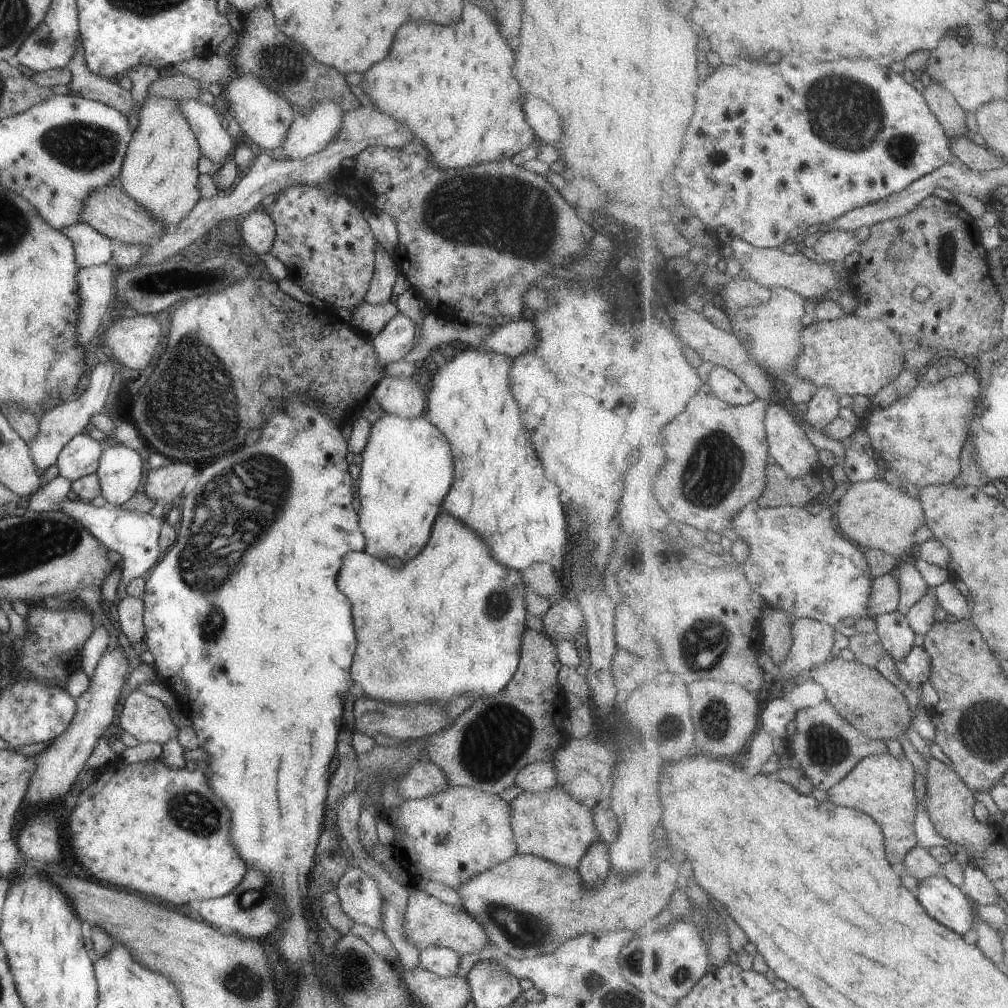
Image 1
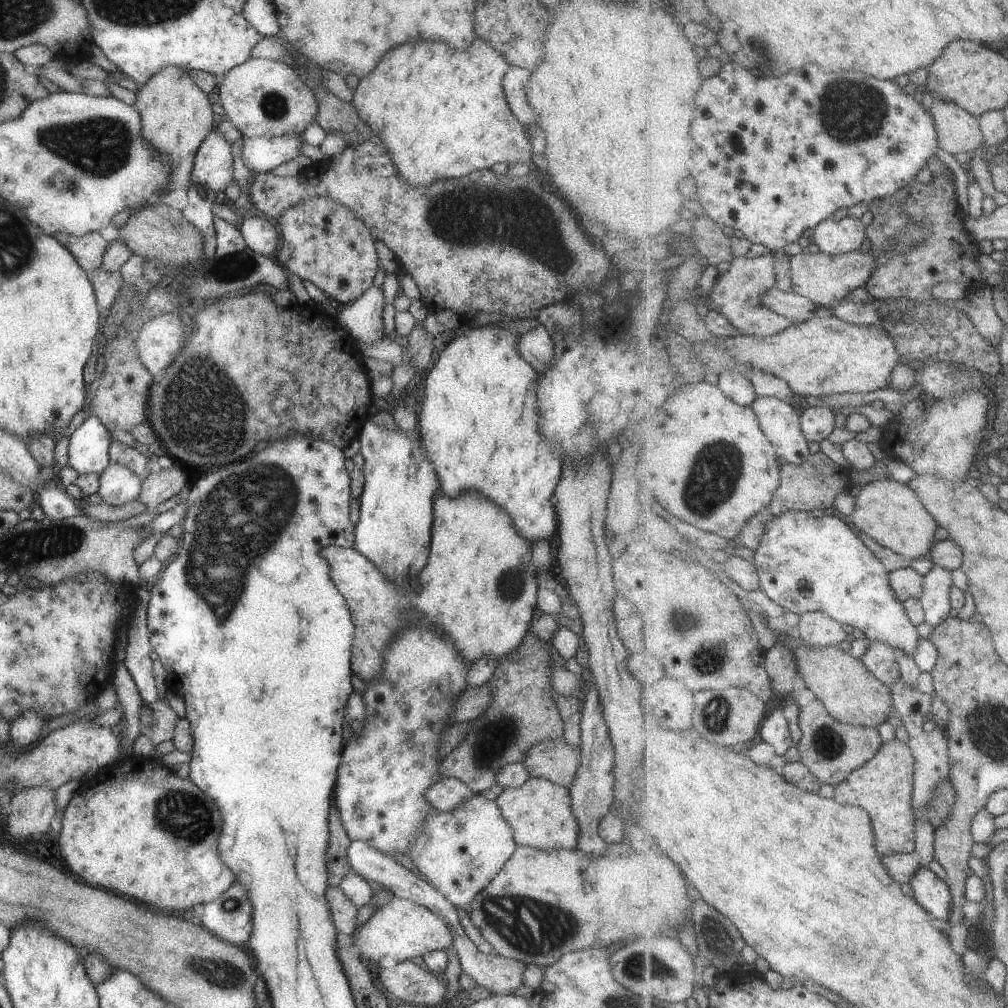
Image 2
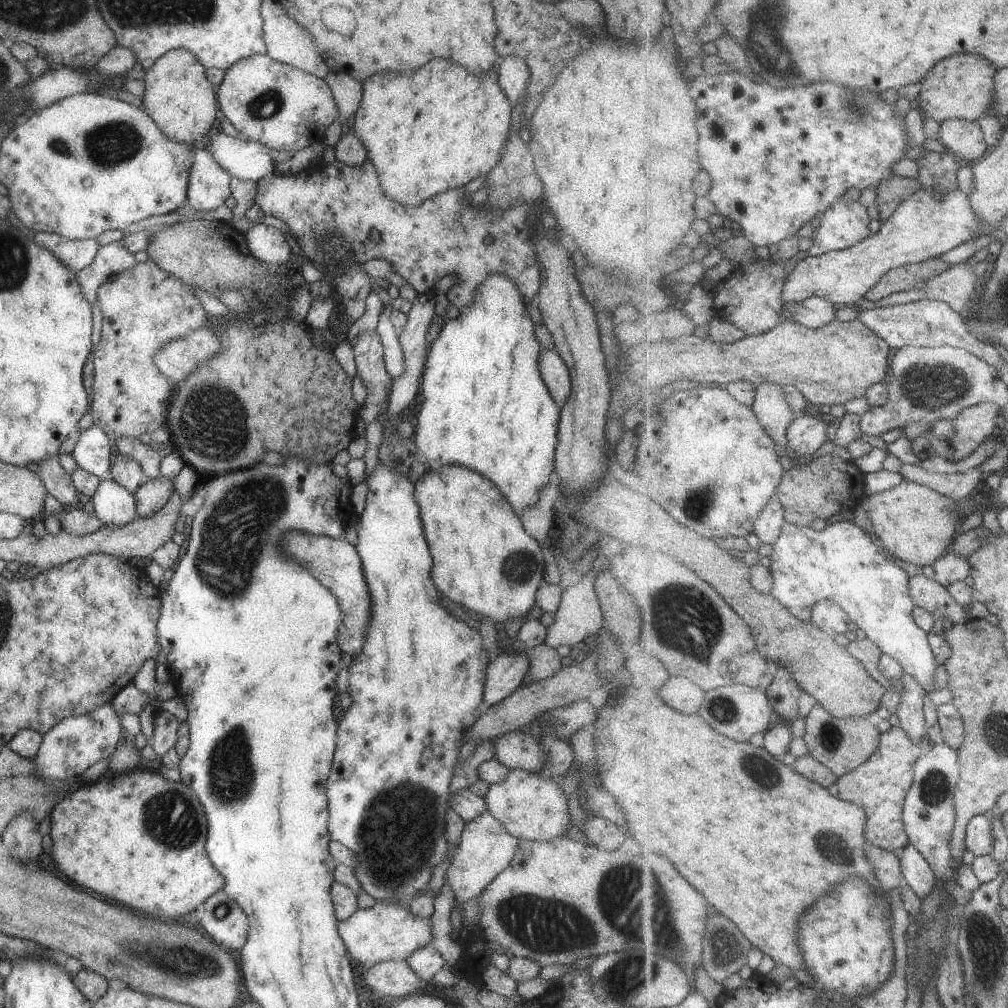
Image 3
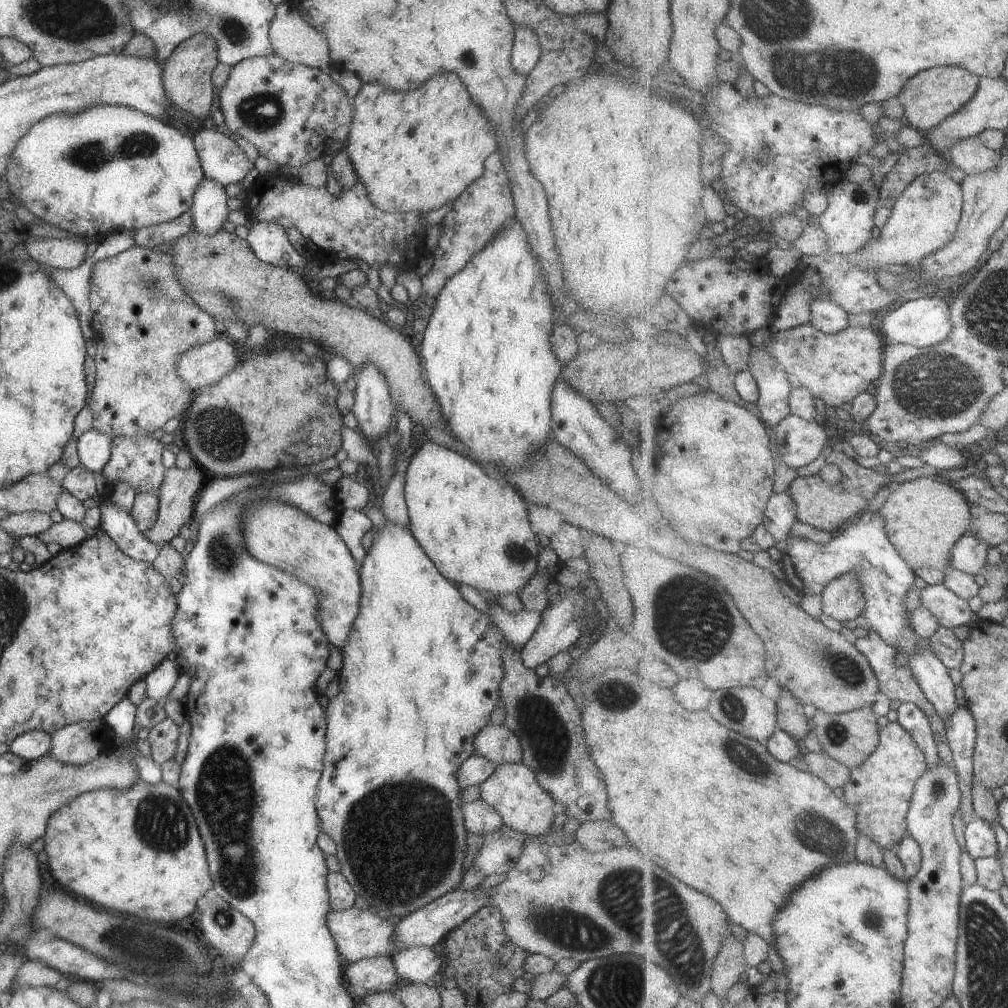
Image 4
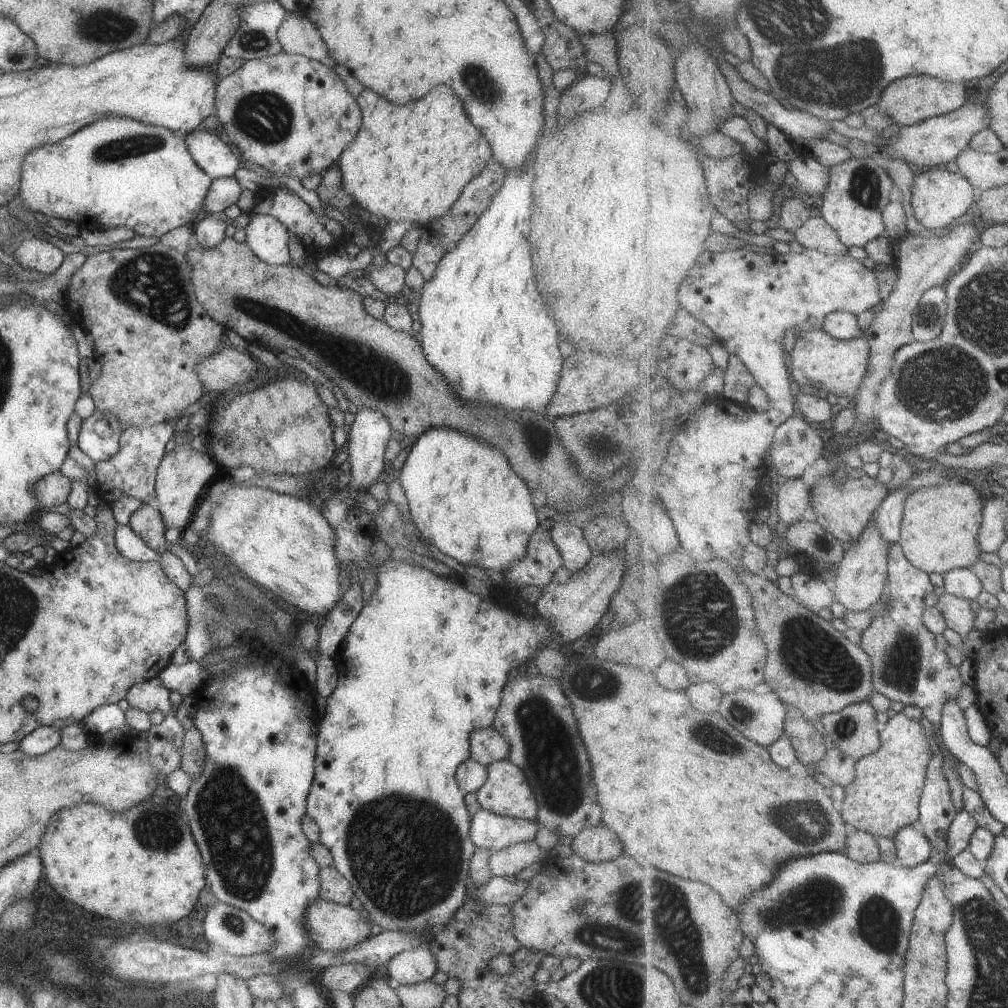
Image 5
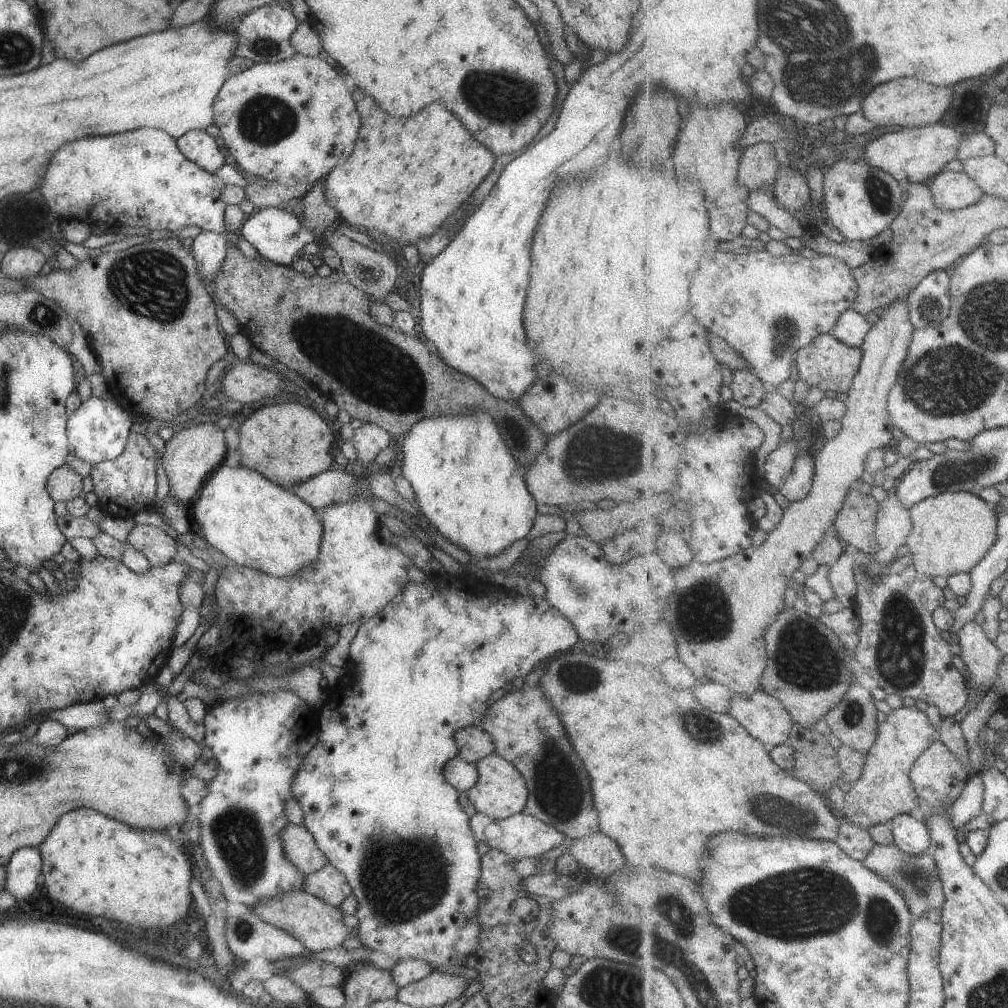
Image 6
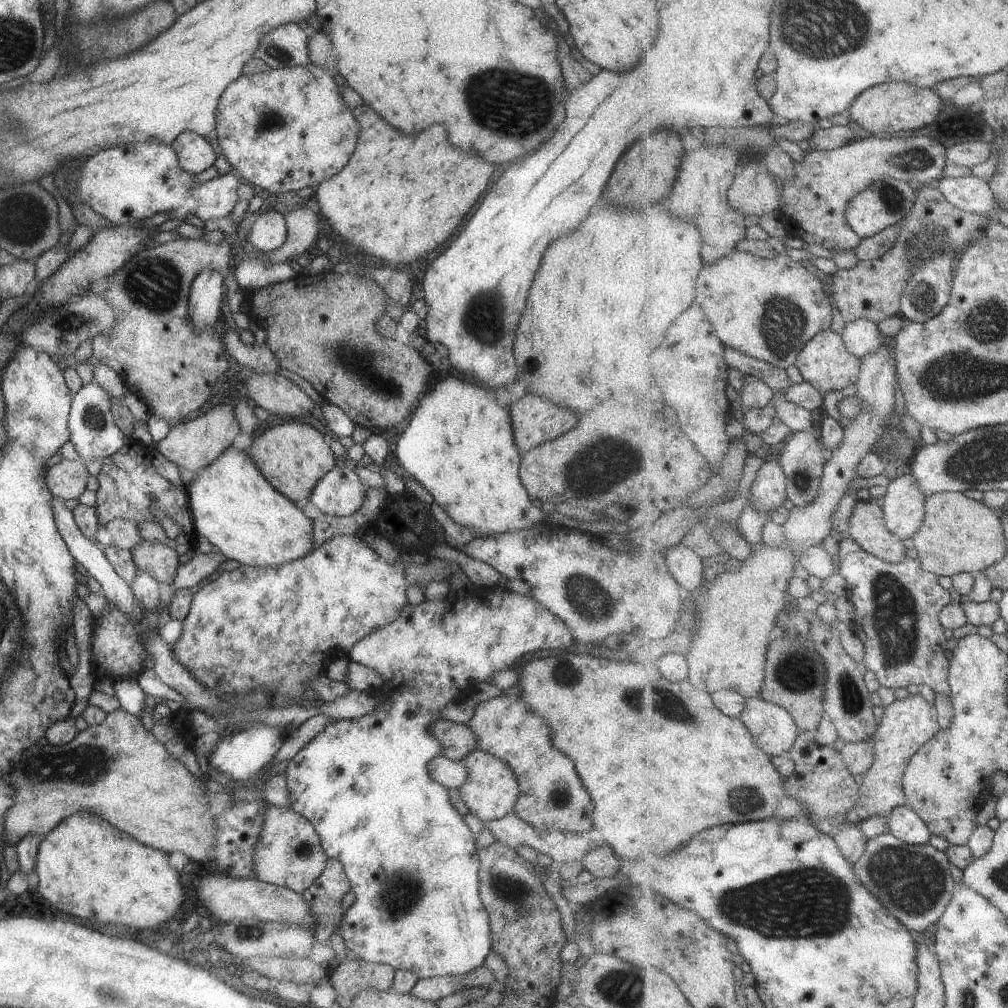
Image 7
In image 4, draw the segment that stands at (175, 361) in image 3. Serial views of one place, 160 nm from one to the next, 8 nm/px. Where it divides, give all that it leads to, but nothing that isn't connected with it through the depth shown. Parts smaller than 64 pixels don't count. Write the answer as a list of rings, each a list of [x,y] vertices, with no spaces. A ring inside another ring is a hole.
[[[217,336],[185,351],[177,359],[176,373],[192,390],[201,390],[231,372],[239,359],[233,346]]]

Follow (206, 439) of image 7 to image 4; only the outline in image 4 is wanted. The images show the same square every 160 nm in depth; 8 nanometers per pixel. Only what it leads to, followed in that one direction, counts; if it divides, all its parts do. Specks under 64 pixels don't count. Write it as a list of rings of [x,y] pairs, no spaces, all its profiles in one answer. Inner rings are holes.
[[[174,464],[166,467],[161,479],[161,484],[156,492],[159,501],[158,515],[156,521],[146,530],[143,536],[147,541],[157,544],[158,542],[169,542],[173,536],[179,534],[179,528],[185,525],[194,516],[194,504],[197,494],[205,482],[207,476],[198,466],[182,469]]]

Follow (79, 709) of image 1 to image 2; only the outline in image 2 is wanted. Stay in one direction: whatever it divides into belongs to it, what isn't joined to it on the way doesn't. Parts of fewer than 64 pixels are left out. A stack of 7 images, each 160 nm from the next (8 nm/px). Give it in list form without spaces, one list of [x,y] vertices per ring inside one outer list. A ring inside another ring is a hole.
[[[23,787],[17,790],[8,806],[7,834],[12,839],[25,840],[50,830],[50,820],[56,812],[55,788]]]

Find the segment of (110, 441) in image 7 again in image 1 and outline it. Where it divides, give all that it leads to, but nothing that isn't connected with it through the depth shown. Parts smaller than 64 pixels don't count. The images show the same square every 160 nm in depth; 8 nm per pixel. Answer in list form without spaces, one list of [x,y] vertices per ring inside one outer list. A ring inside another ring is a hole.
[[[90,434],[73,436],[57,455],[58,474],[73,482],[95,472],[100,454],[109,446],[108,441],[96,441]]]

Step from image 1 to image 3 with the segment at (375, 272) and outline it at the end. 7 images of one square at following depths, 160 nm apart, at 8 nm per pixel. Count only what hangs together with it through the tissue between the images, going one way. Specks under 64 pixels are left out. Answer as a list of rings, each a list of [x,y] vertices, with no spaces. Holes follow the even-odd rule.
[[[365,331],[352,347],[356,374],[363,381],[366,395],[357,410],[357,416],[367,424],[377,420],[381,406],[388,398],[392,379],[384,369],[382,344],[374,331]]]

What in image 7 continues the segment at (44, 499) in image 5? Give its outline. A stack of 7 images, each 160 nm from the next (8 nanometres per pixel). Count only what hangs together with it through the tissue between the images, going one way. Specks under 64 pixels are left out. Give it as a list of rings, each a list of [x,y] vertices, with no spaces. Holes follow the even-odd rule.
[[[61,459],[44,474],[44,481],[52,496],[64,501],[77,499],[85,490],[85,482],[89,474],[81,461]]]

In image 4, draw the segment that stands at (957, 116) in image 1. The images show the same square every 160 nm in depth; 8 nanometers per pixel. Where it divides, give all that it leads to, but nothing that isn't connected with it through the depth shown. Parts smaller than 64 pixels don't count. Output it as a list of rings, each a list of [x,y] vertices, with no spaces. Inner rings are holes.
[[[978,137],[959,141],[950,151],[949,159],[953,166],[966,175],[978,175],[996,169],[1002,161],[1003,153],[987,148]]]

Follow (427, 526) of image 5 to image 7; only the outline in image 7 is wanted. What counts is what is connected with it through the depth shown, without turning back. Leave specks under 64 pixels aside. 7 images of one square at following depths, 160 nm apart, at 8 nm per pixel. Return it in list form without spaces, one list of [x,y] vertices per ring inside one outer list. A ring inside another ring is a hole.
[[[451,376],[451,378],[443,378],[435,382],[433,387],[429,389],[429,392],[424,393],[419,398],[415,408],[411,411],[410,420],[407,423],[407,426],[405,426],[405,429],[401,431],[399,438],[397,438],[397,442],[395,442],[394,456],[399,462],[399,468],[417,480],[420,486],[427,490],[427,492],[432,496],[432,500],[446,512],[453,522],[478,531],[478,537],[486,537],[487,535],[506,533],[509,531],[531,529],[533,526],[546,522],[548,516],[540,508],[534,507],[533,504],[531,504],[531,498],[521,484],[518,475],[521,456],[519,450],[516,448],[516,444],[514,443],[511,425],[509,408],[505,408],[503,405],[498,404],[495,400],[494,392],[489,394],[487,390],[459,380],[459,378],[453,378],[453,376]]]

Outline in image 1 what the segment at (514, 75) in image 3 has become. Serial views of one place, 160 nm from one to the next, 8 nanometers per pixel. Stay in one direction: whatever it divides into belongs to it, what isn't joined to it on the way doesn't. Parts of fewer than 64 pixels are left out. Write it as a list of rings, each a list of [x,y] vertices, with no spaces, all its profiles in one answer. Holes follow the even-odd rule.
[[[525,97],[521,105],[525,122],[533,129],[540,143],[555,144],[561,134],[560,116],[544,100]]]

